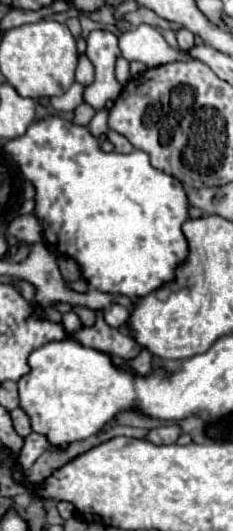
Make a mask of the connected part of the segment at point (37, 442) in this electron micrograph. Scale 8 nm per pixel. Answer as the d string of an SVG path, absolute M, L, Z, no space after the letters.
M31 433L25 437L25 447L21 449L21 455L19 455L19 463L23 469L29 469L45 451L51 449L51 443L45 435L39 435L39 433Z

